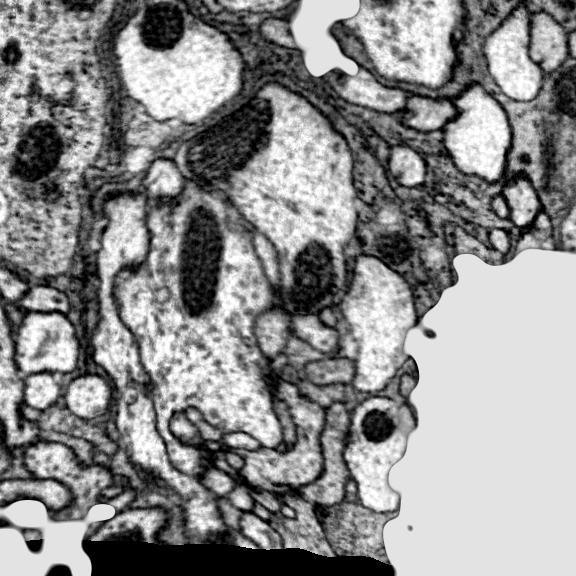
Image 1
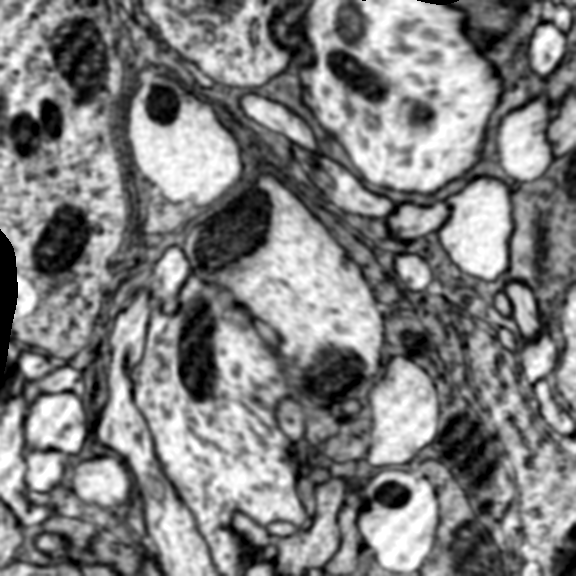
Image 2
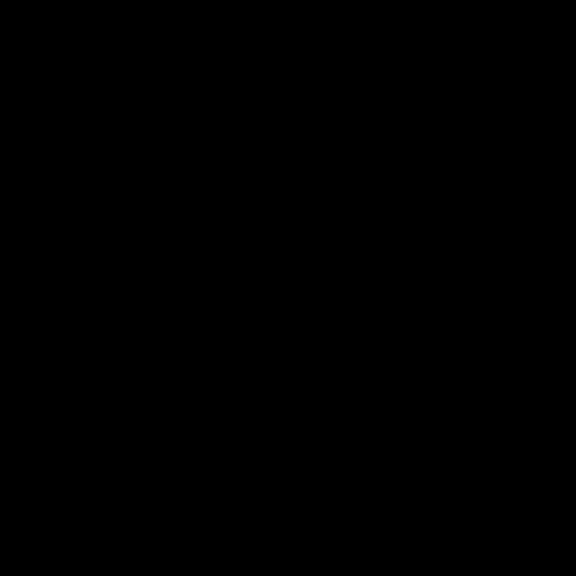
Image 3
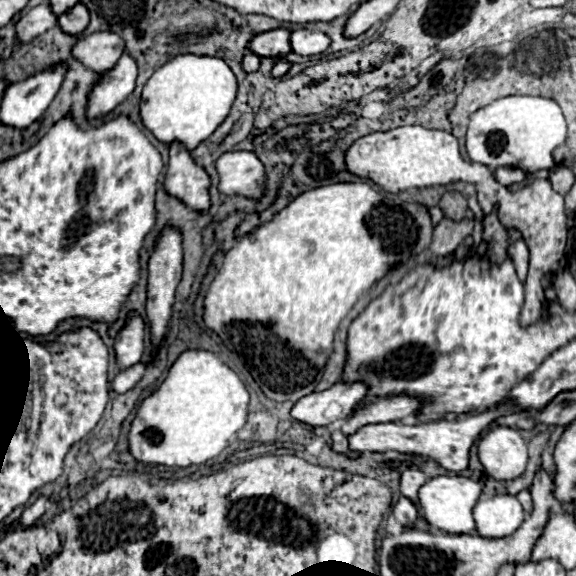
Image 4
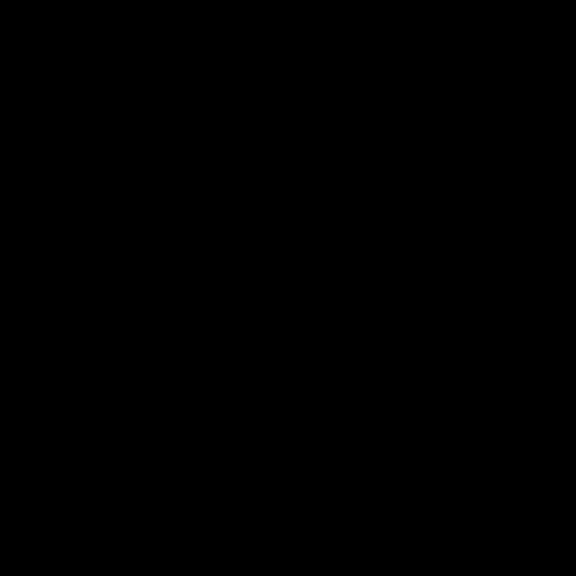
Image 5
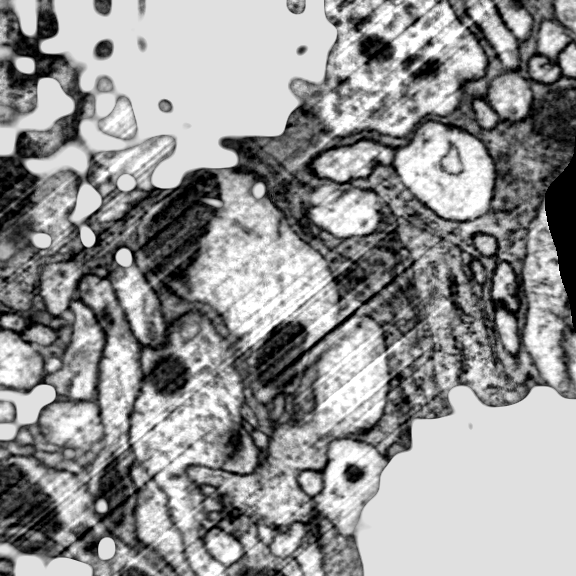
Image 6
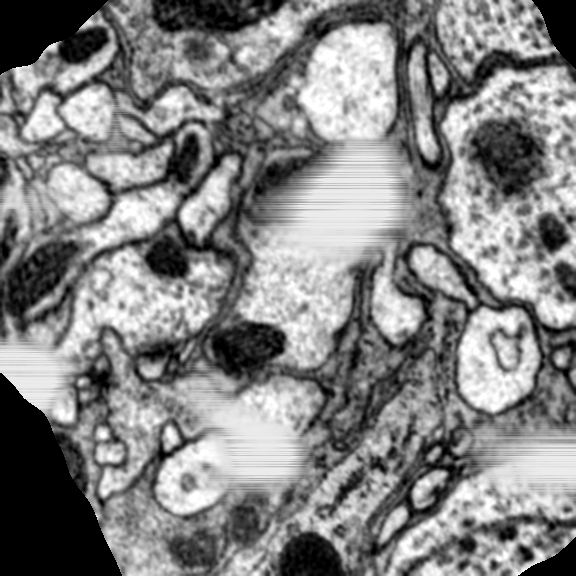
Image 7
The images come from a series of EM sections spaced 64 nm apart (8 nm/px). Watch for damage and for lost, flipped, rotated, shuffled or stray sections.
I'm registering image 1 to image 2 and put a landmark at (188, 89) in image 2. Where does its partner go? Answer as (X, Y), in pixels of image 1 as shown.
(193, 18)

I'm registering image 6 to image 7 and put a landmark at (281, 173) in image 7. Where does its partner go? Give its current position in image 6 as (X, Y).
(159, 239)

